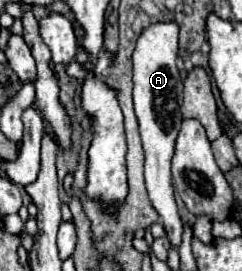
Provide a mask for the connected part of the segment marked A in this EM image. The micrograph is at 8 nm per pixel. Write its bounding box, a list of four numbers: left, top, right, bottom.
[134,22,182,248]

